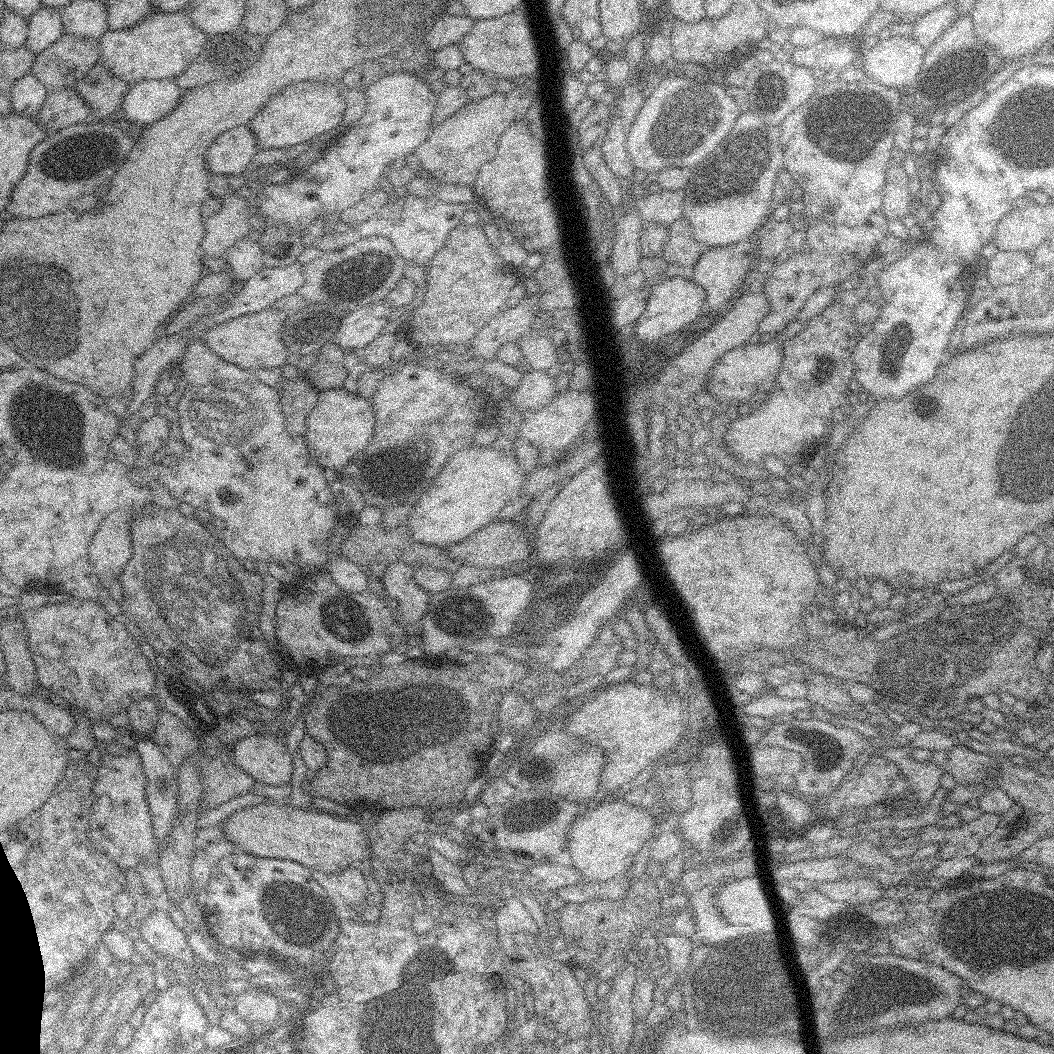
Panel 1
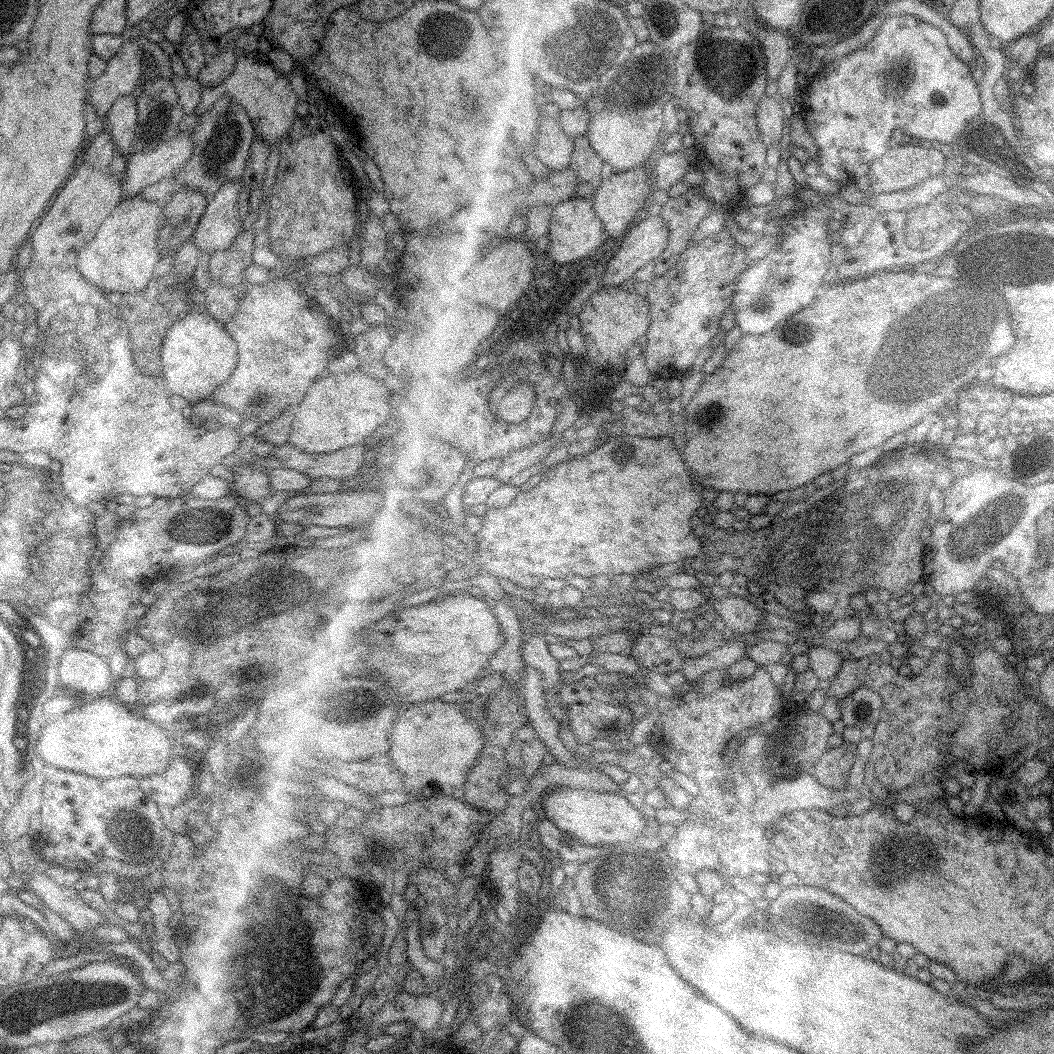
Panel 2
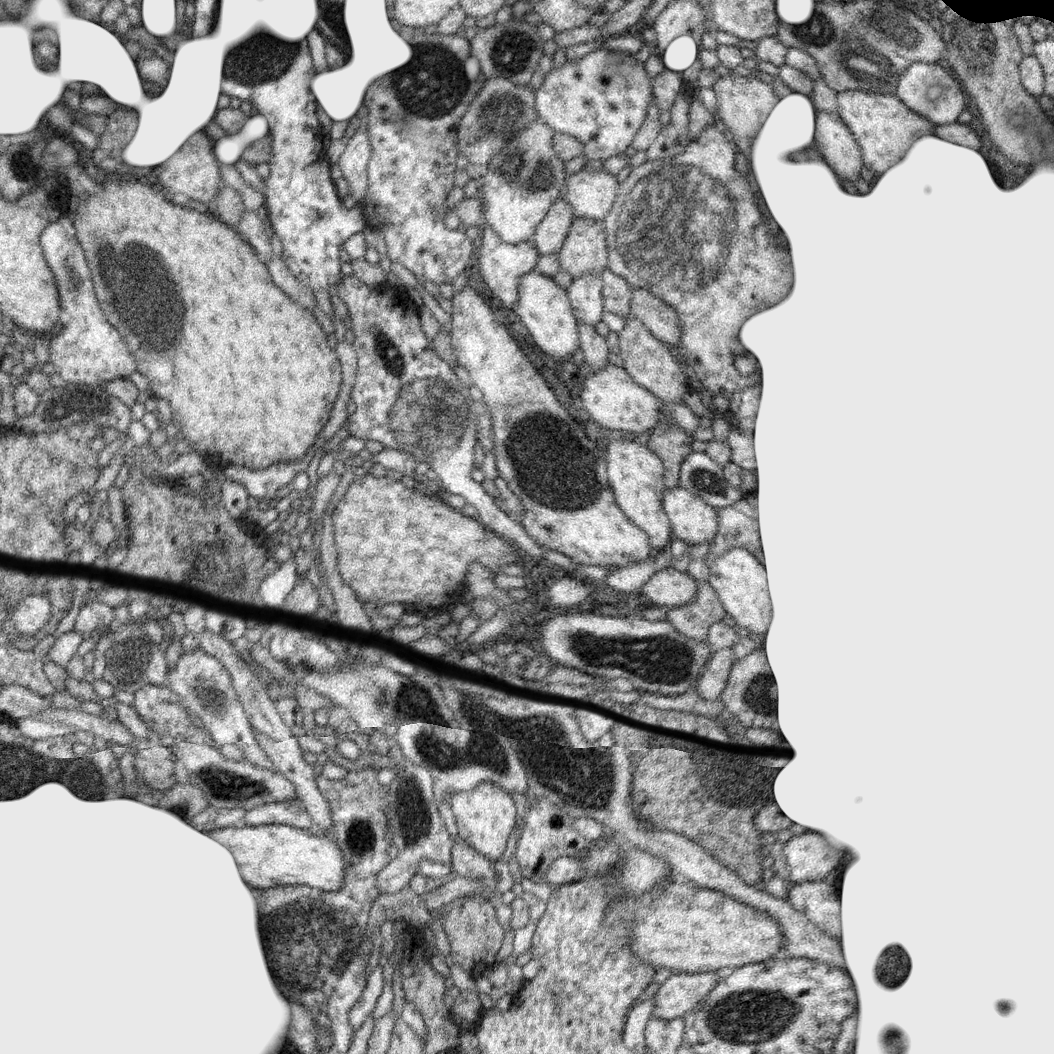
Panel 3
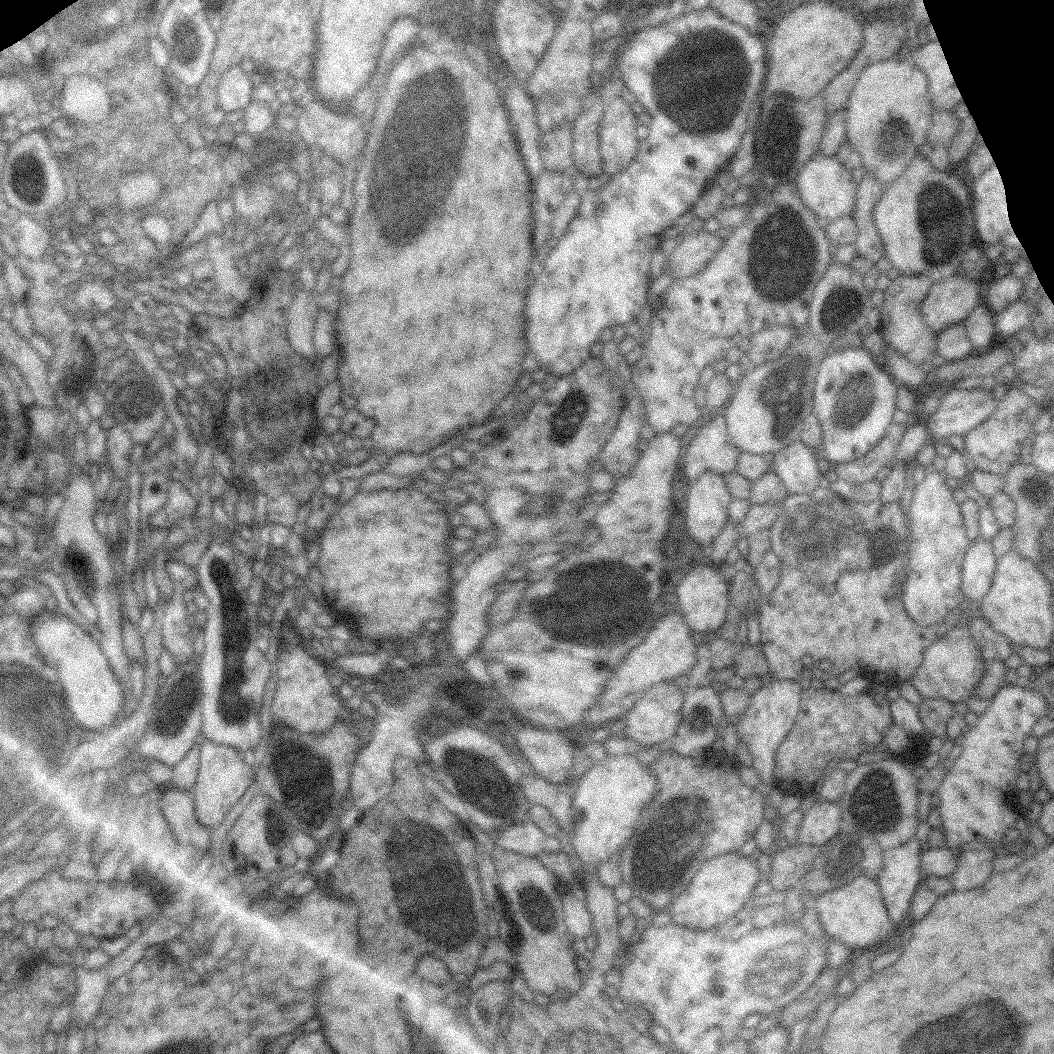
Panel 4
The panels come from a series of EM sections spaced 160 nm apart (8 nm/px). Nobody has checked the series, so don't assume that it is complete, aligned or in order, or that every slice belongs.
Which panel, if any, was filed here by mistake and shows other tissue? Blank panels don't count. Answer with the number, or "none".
none

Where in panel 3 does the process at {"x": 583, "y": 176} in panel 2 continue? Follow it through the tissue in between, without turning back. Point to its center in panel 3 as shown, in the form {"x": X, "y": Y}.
{"x": 549, "y": 236}

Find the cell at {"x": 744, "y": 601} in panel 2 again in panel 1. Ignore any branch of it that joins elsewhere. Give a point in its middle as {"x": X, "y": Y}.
{"x": 823, "y": 695}

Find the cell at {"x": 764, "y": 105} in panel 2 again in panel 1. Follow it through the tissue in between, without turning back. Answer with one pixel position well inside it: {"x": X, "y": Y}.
{"x": 897, "y": 197}

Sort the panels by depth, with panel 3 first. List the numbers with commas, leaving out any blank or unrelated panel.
3, 4, 1, 2

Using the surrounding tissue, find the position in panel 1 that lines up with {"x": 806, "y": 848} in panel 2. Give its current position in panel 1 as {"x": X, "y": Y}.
{"x": 889, "y": 922}

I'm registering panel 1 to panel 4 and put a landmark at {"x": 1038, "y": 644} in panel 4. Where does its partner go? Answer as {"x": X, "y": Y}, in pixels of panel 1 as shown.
{"x": 457, "y": 54}

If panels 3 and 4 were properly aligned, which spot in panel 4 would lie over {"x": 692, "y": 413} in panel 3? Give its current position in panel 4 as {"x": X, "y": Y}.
{"x": 739, "y": 664}

